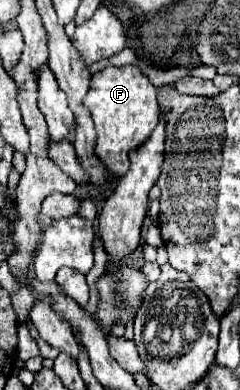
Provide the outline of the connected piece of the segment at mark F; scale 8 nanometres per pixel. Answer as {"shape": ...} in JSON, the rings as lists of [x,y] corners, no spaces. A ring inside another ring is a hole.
{"shape":[[[135,64],[121,68],[109,66],[91,78],[91,88],[85,98],[85,106],[91,110],[97,132],[97,158],[121,178],[129,170],[129,152],[137,150],[159,124],[157,88]]]}

